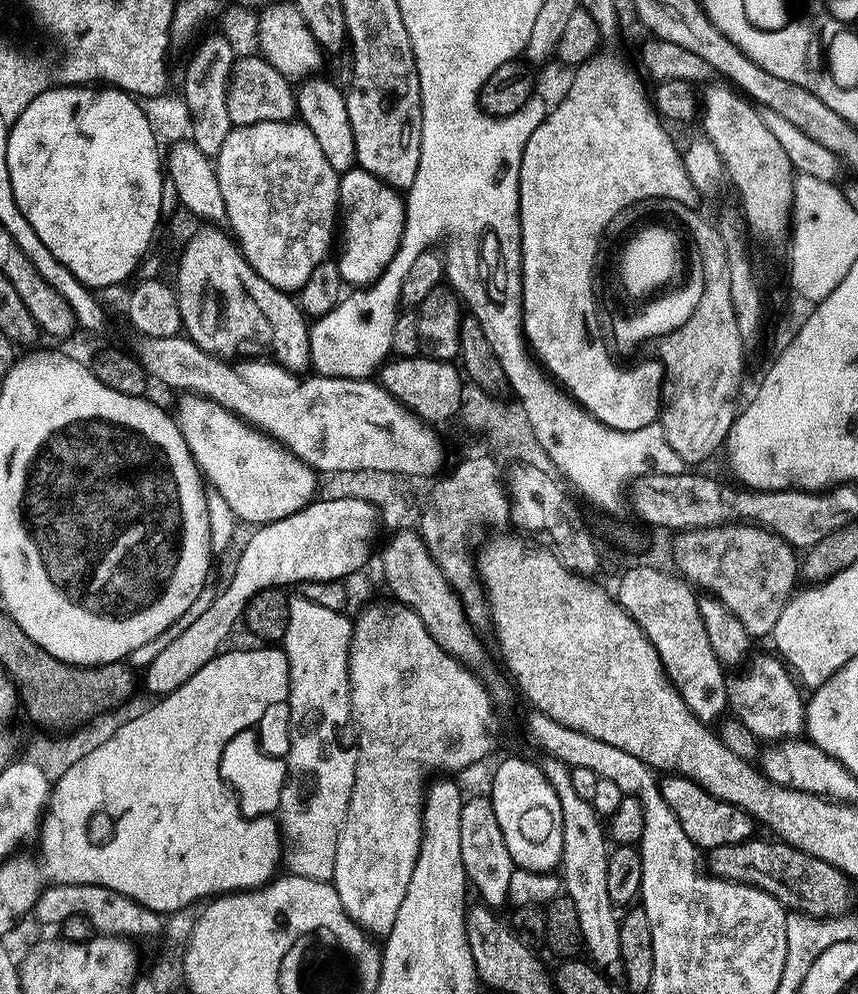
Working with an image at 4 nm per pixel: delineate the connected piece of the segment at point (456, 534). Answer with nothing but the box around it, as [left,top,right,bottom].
[418,454,512,626]

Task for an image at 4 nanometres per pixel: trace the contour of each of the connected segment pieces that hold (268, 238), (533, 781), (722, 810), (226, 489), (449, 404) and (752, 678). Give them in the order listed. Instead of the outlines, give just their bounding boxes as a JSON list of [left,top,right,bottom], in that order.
[[214,118,340,294],[490,756,562,872],[659,774,754,850],[174,394,318,526],[378,354,462,426],[726,656,806,742]]

